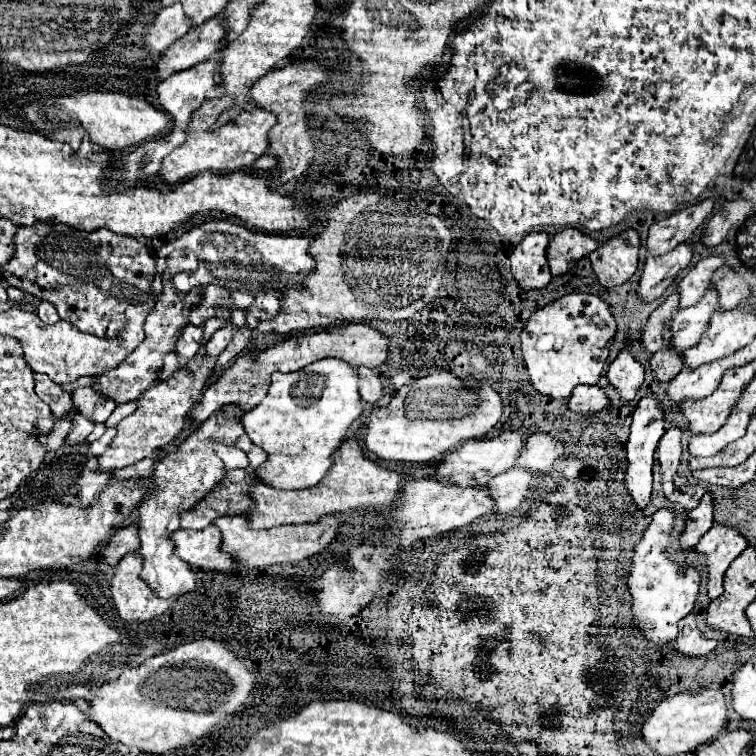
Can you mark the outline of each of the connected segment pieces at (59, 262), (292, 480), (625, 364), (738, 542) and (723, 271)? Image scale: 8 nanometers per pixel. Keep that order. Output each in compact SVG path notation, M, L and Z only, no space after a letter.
M35 223L31 227L19 227L15 233L15 255L1 267L3 279L41 301L49 301L59 311L59 317L71 321L79 331L97 335L101 339L115 337L125 327L125 309L131 303L141 303L151 295L151 283L155 279L155 257L135 237L115 235L107 229L79 231L67 225Z
M321 359L307 365L303 371L271 375L267 397L255 409L247 411L241 419L249 439L255 445L263 447L263 451L267 453L267 461L257 469L255 475L263 483L281 491L315 487L331 467L331 455L337 451L347 429L363 413L363 403L361 403L357 385L359 385L359 377L355 369L341 359Z
M631 345L623 349L617 359L607 369L609 385L617 389L623 403L631 403L637 397L637 391L643 383L643 365L633 359Z
M713 525L701 541L693 547L695 553L701 553L707 557L707 595L709 599L715 599L723 593L723 575L733 559L739 557L739 553L747 547L747 541L739 531L727 525Z
M719 267L719 271L715 271L711 277L711 287L719 291L719 311L733 309L745 297L749 297L749 285L729 267Z

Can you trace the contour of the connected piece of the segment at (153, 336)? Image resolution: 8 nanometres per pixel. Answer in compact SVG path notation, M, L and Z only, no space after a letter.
M177 249L169 259L167 259L167 271L163 275L163 293L161 297L157 299L157 305L151 309L147 321L145 321L145 341L139 345L139 349L135 349L133 353L129 353L115 369L111 371L105 371L101 375L95 375L95 383L91 385L95 389L97 395L103 395L103 397L109 397L113 399L117 405L119 403L129 403L129 401L137 401L139 395L143 391L147 391L147 387L151 387L157 379L157 371L161 369L163 365L163 357L175 349L175 343L181 335L181 331L189 325L189 313L191 313L191 307L193 303L197 303L201 299L201 295L197 293L197 289L191 289L189 295L185 297L177 297L175 293L175 287L173 287L173 281L171 277L177 273L177 271L195 271L199 265L197 257L193 255L193 251L189 249Z

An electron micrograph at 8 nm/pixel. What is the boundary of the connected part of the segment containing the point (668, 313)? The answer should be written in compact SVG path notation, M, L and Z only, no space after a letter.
M671 293L647 319L645 327L641 329L639 333L639 341L641 341L641 347L647 351L647 353L655 353L659 349L665 347L665 329L669 327L671 323L671 317L675 315L677 311L677 303L679 303L679 293Z

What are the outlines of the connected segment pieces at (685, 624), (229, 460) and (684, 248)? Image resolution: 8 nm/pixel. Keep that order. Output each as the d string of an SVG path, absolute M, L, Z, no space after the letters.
M695 613L687 615L677 623L679 633L677 633L677 645L675 651L683 657L701 657L707 655L717 647L717 641L707 639L701 635L701 631L695 625Z
M217 443L215 445L215 453L219 455L219 459L225 463L225 469L231 471L231 469L245 469L249 465L249 459L247 455L233 447L233 445L223 445L223 443Z
M681 243L679 247L675 247L673 251L661 257L649 255L635 291L637 297L643 303L651 303L659 299L667 291L667 287L673 285L673 281L687 269L691 257L693 251L689 243Z

